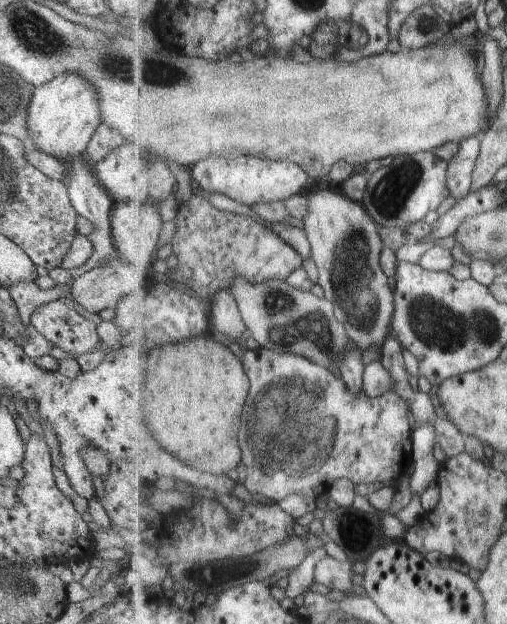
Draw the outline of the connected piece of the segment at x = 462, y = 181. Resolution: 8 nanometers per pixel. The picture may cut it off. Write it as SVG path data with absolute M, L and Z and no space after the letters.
M480 133L470 136L460 143L460 152L456 158L450 160L448 168L448 184L454 198L459 201L468 198L473 190L475 170L481 155L482 142Z

